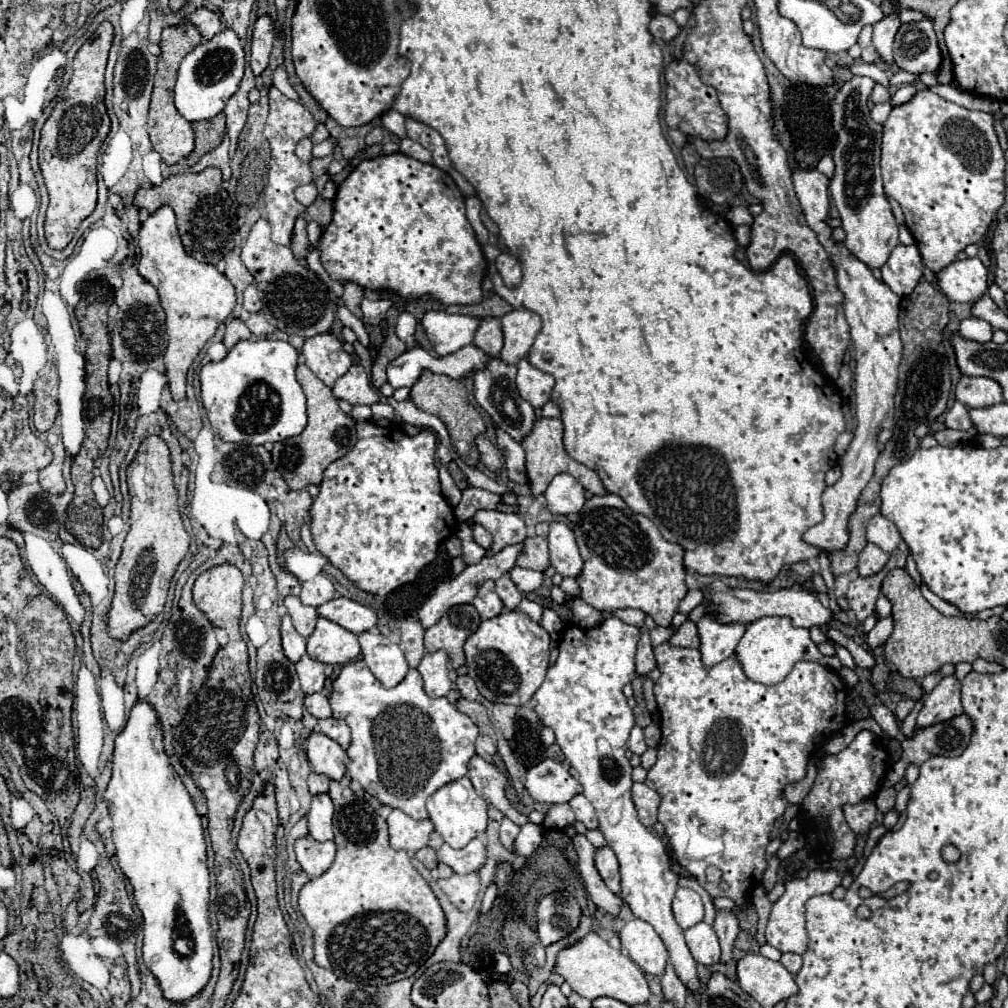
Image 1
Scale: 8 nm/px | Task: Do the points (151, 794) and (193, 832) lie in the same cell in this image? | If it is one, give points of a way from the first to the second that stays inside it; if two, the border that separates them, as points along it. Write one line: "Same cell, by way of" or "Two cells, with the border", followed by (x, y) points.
Same cell, by way of (164, 807), (191, 831)

